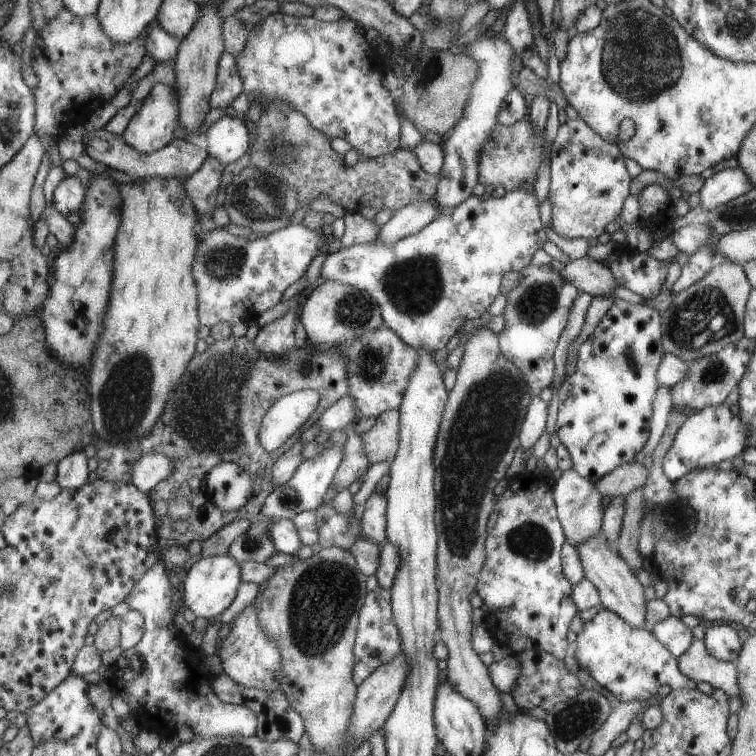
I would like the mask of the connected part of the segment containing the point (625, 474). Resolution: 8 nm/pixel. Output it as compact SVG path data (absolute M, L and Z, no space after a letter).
M631 460L601 477L595 486L601 496L624 496L634 488L643 486L647 474L648 470L643 464Z

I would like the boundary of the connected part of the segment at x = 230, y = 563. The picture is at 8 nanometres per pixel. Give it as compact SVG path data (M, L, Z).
M229 554L194 558L186 566L183 578L183 600L194 617L213 619L221 614L235 598L235 590L241 584L241 564Z

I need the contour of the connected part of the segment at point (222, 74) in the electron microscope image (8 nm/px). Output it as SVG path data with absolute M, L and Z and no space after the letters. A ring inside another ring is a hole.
M223 52L218 62L217 84L210 94L210 108L225 109L242 92L242 78L234 61L234 55Z

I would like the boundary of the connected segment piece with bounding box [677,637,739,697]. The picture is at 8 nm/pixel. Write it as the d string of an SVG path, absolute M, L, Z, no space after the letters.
M693 637L689 648L678 658L678 669L695 682L707 682L713 689L726 691L729 697L738 696L736 668L733 661L712 657L701 639Z

